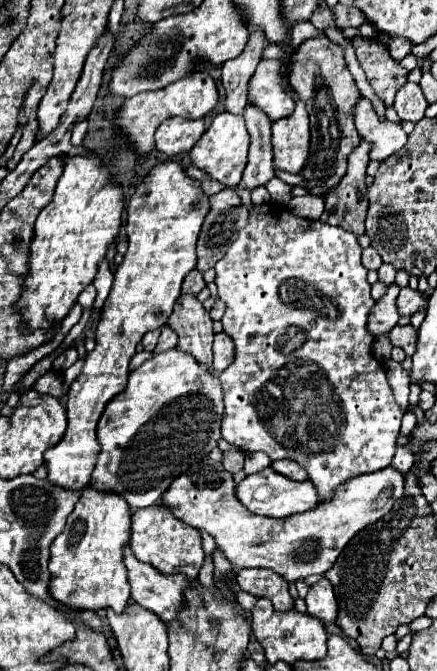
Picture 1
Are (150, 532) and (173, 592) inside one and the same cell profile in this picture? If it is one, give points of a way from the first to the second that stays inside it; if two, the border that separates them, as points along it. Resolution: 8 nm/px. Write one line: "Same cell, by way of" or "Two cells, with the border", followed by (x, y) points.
Two cells, with the border (129, 544), (134, 556), (140, 562), (151, 564), (162, 574), (168, 576), (183, 574), (187, 576), (188, 580), (192, 581)

